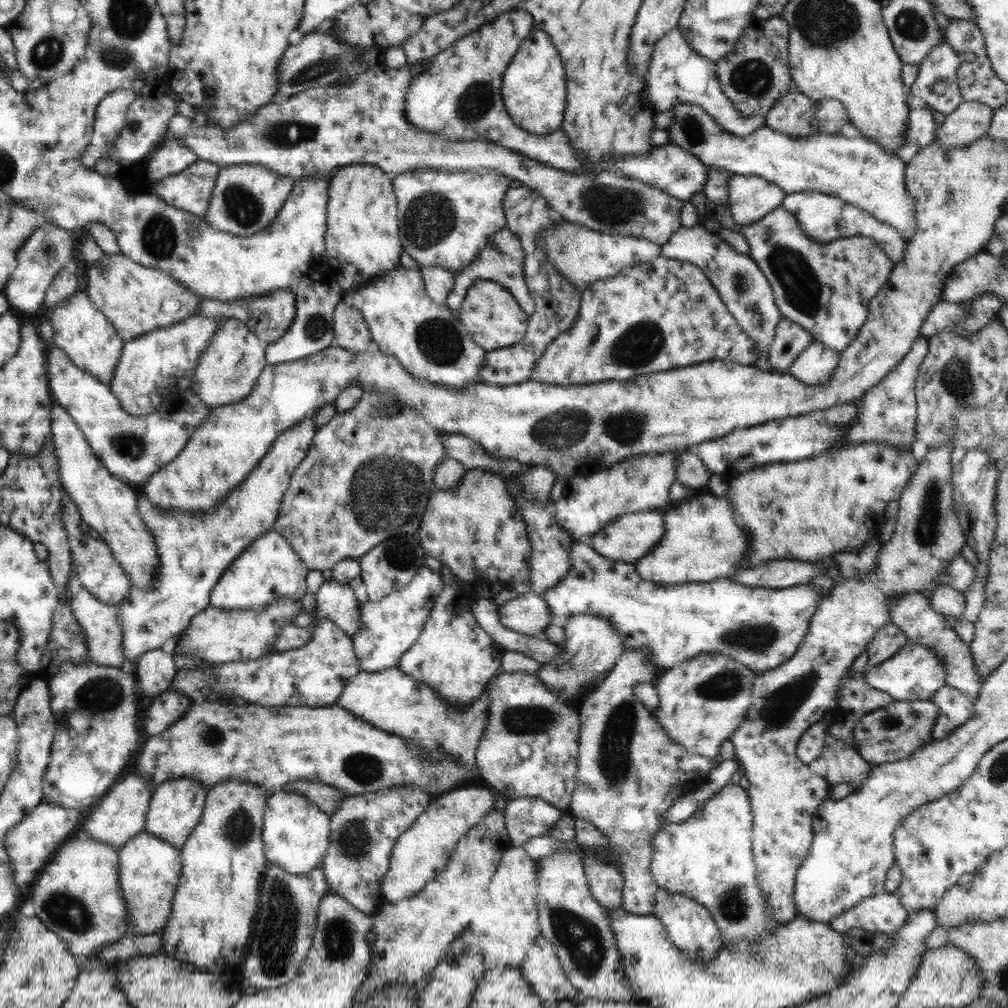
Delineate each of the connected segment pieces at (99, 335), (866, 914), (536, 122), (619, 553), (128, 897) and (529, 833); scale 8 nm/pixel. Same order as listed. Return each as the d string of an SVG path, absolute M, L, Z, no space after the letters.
M76 289L65 301L61 301L45 311L47 323L53 330L53 337L48 344L53 344L62 350L69 357L71 364L75 365L79 371L109 385L124 343L119 340L119 336L111 324L89 301L86 292L83 289Z
M883 892L868 896L843 914L831 918L828 926L840 933L857 928L889 935L903 927L907 914L895 893Z
M531 29L502 74L500 96L506 113L519 128L543 136L560 128L564 120L566 76L558 52L547 33Z
M662 510L643 511L643 512L630 512L617 516L611 519L601 530L594 532L591 535L591 548L604 559L621 561L624 563L634 564L638 558L647 554L661 538L664 531Z
M145 830L126 841L126 844L123 844L123 847L117 851L118 885L126 906L127 924L125 924L124 936L157 933L167 923L171 912L172 896L180 877L179 851Z
M539 798L509 799L503 804L504 827L513 847L522 847L535 836L547 835L559 817L561 811Z

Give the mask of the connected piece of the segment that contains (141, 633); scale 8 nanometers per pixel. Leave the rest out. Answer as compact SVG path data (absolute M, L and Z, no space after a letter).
M310 418L286 428L255 468L219 504L205 512L157 508L143 493L139 496L137 512L152 536L158 567L147 588L130 584L127 596L116 605L122 632L121 650L127 662L135 663L139 655L159 649L167 638L185 630L190 618L208 606L211 588L229 563L256 536L272 530L291 473L305 456L315 432Z

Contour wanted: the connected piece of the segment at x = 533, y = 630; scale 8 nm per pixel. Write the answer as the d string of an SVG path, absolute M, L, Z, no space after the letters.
M531 592L517 596L497 606L501 626L525 636L537 637L548 625L550 614L547 603Z

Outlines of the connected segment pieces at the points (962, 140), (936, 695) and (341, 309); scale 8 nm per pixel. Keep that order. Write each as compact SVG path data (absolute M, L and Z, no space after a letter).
M977 100L962 101L949 114L944 115L943 122L936 128L935 139L946 149L967 146L970 142L985 136L992 111Z
M944 684L940 686L929 698L938 710L931 738L939 740L965 722L973 712L973 700L965 696L960 690Z
M345 300L337 303L333 309L332 346L352 353L361 353L373 347L362 315Z

